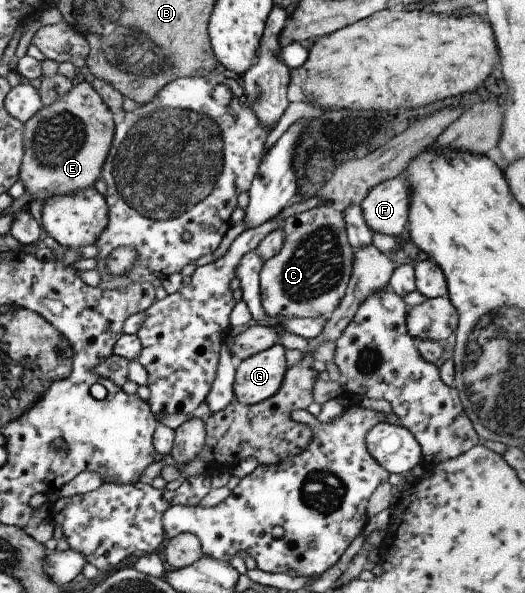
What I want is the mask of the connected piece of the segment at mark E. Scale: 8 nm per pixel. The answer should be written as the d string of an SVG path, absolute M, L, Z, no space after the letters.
M80 82L70 88L64 96L55 100L54 104L41 107L34 113L34 116L30 116L26 122L23 122L23 155L17 178L23 184L25 200L32 209L36 207L36 204L41 204L52 196L68 196L68 194L74 194L76 190L84 190L84 188L93 186L94 180L100 177L100 168L112 144L115 121L92 85L88 82Z

